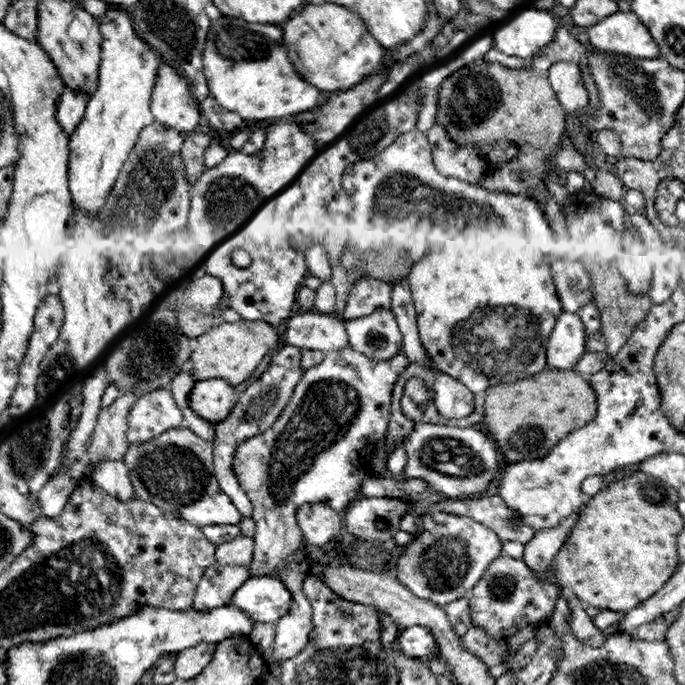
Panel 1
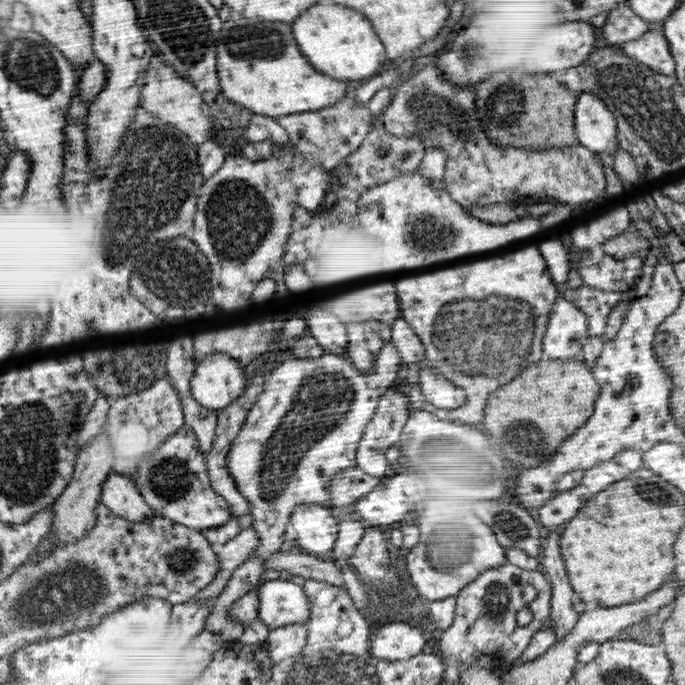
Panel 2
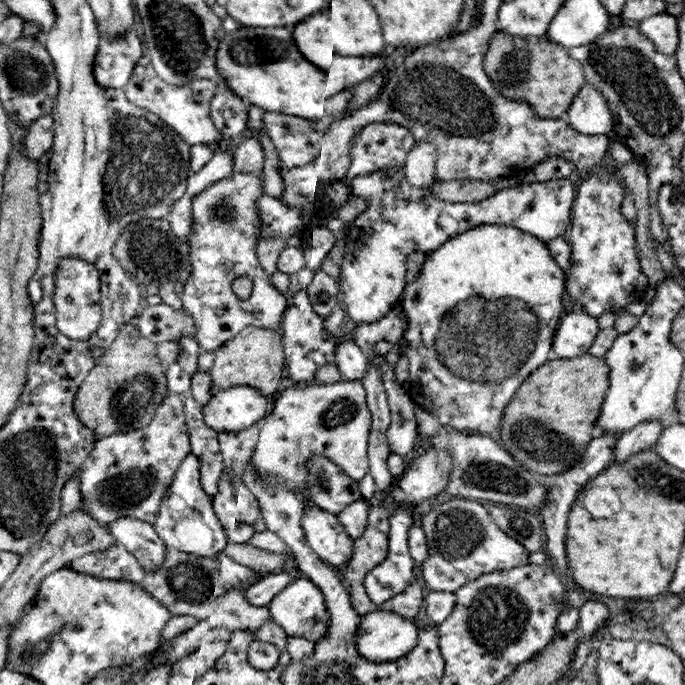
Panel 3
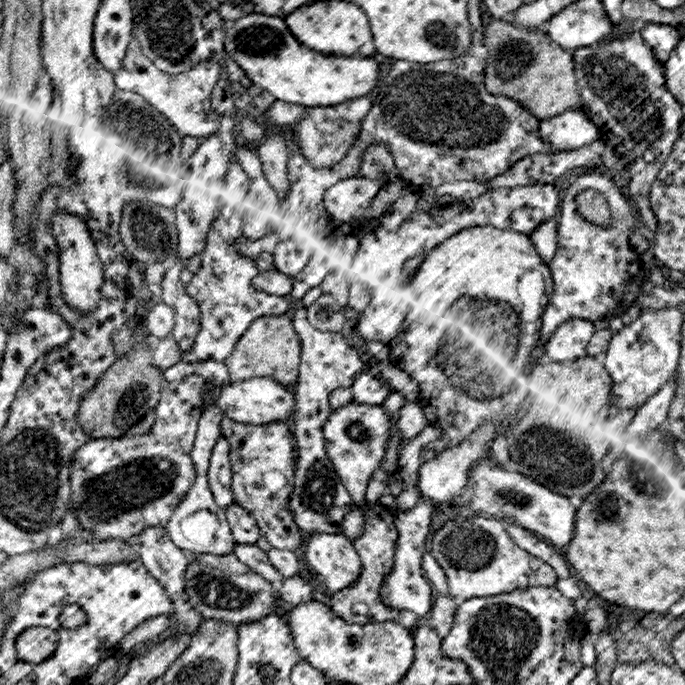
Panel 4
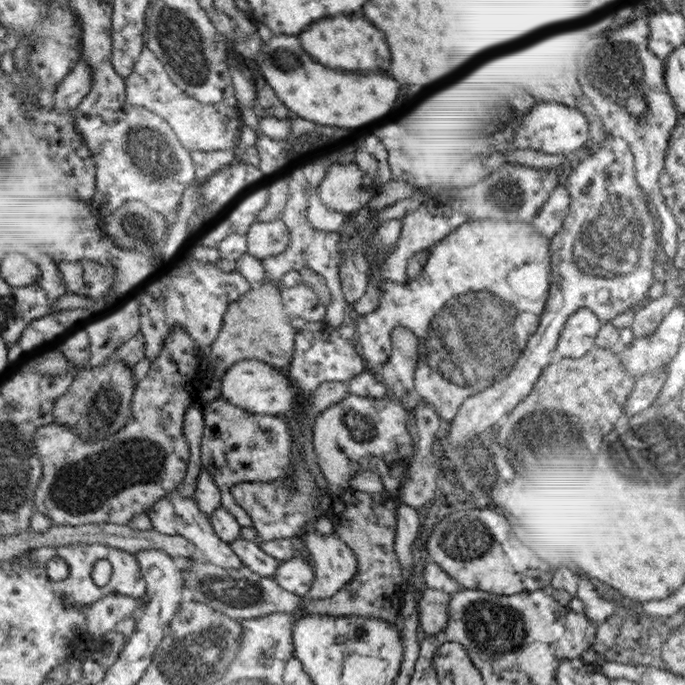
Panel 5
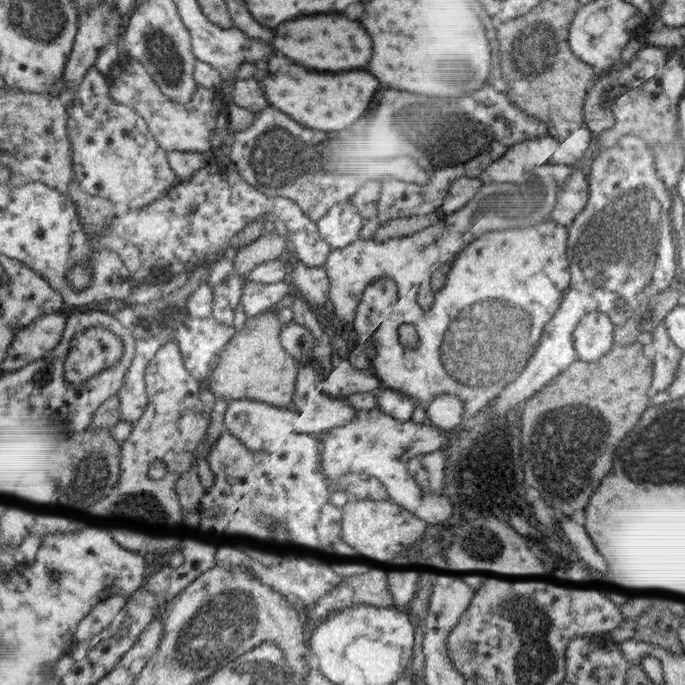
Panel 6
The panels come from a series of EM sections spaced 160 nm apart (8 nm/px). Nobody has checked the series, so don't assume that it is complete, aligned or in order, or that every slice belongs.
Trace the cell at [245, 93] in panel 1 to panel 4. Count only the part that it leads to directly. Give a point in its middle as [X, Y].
[272, 57]

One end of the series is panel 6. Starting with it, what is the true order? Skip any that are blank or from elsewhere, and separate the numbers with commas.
6, 5, 4, 3, 2, 1

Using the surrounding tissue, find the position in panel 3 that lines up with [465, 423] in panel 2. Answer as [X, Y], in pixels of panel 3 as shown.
[471, 426]

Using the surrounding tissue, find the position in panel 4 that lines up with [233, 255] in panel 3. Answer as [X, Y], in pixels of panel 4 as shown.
[243, 249]

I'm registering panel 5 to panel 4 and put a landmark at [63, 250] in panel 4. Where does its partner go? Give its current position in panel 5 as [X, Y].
[62, 256]

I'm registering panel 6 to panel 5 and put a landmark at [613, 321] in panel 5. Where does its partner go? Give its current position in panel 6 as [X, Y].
[626, 327]

